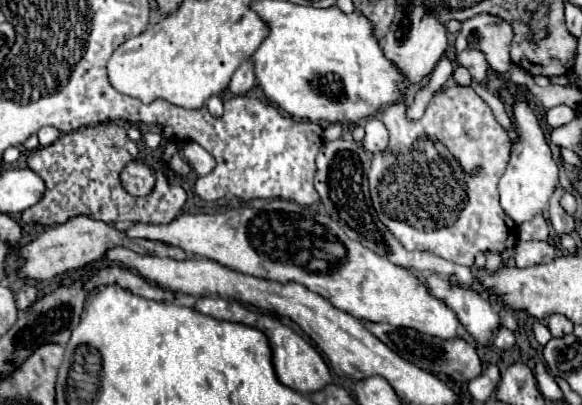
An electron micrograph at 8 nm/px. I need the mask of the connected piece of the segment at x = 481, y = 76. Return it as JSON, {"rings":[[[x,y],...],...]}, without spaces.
{"rings":[[[466,49],[462,53],[456,55],[456,63],[464,65],[470,75],[472,75],[472,83],[482,83],[488,77],[490,65],[486,61],[486,55],[480,49]]]}

